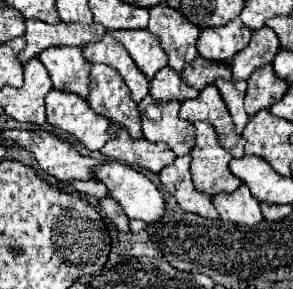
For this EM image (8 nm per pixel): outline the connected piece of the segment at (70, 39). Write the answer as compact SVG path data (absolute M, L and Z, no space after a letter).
M26 20L26 48L18 54L18 60L26 64L28 60L36 58L40 52L52 46L78 46L84 48L92 42L100 42L106 34L106 28L102 24L44 24L40 20Z

